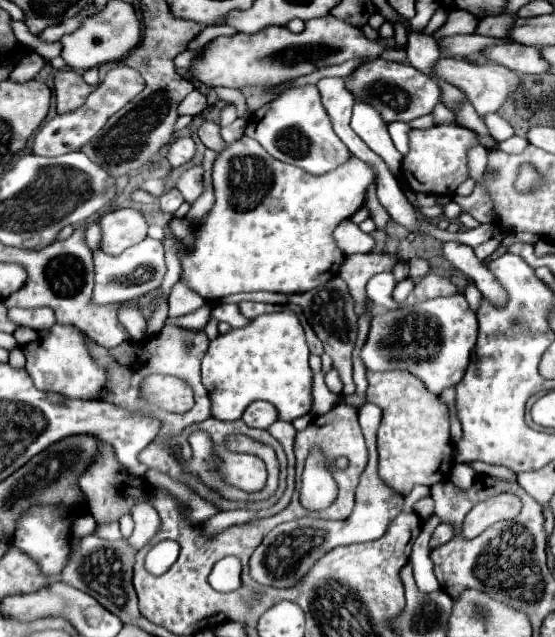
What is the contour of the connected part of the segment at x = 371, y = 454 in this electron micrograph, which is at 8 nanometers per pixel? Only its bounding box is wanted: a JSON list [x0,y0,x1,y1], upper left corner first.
[250,402,404,588]

